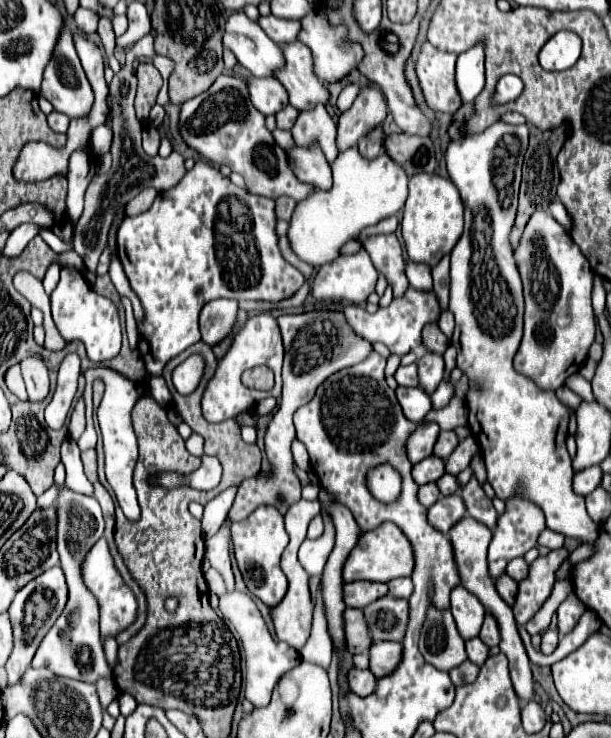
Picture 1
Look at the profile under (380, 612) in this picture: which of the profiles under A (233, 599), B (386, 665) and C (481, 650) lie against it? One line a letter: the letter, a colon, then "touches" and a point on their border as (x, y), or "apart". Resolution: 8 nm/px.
A: apart
B: touches (386, 640)
C: apart

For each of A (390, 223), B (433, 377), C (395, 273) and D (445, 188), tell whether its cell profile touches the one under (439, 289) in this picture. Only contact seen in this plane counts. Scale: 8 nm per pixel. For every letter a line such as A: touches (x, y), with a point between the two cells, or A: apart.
A: apart
B: apart
C: apart
D: touches (439, 260)

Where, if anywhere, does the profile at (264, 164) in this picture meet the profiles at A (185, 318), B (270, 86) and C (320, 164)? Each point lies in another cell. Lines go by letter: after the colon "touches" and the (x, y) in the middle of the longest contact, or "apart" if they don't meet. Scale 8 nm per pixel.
A: touches (258, 194)
B: touches (250, 99)
C: touches (290, 167)

